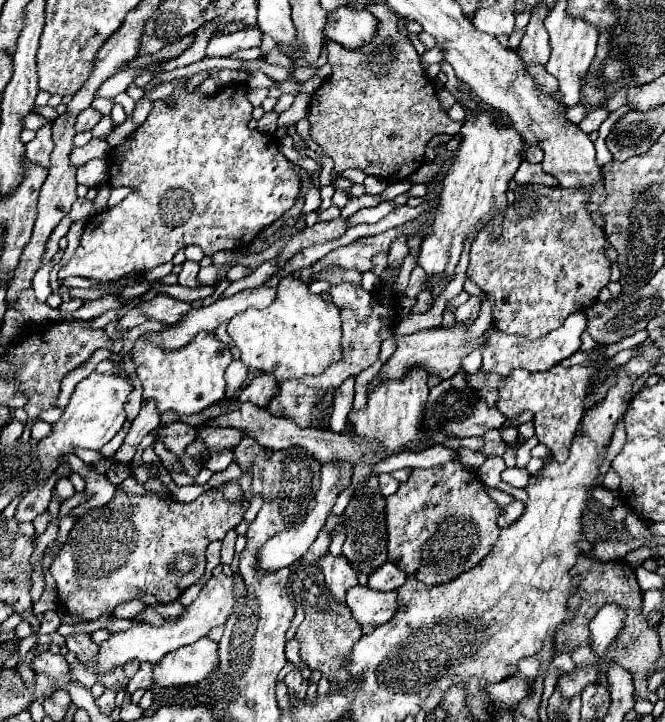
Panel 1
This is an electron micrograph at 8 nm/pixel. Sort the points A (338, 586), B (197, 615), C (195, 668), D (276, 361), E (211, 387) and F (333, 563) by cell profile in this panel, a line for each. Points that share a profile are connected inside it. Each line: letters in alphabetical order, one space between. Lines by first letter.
A F
B
C
D
E

